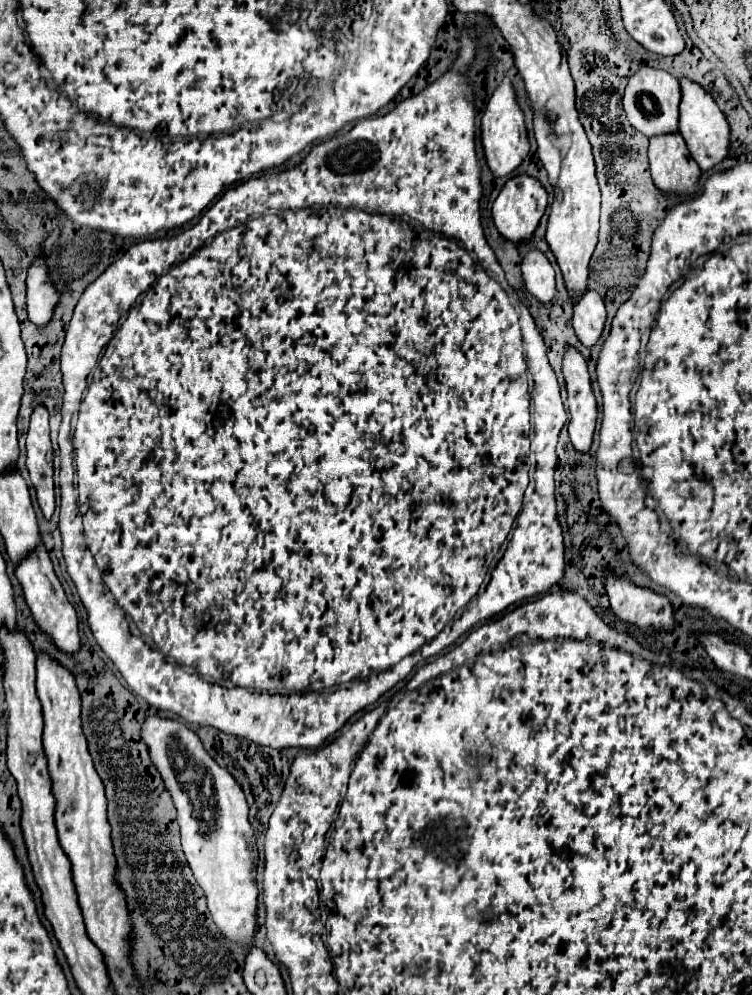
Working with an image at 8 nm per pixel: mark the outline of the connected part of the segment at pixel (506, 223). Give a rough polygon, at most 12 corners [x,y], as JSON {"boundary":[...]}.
{"boundary":[[521,174],[503,186],[493,222],[505,240],[529,242],[547,192]]}

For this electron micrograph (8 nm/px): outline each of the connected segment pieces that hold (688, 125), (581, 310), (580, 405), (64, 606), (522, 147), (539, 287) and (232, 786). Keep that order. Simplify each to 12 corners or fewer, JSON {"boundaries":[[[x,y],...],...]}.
{"boundaries":[[[681,78],[679,132],[703,172],[729,156],[711,94]],[[595,290],[573,306],[573,328],[581,344],[595,346],[607,310]],[[569,348],[563,374],[569,438],[589,452],[597,400],[585,358]],[[43,544],[15,576],[37,628],[65,654],[77,614]],[[509,80],[481,116],[493,176],[515,172],[529,152],[523,112]],[[531,250],[521,262],[527,290],[543,304],[555,294],[555,270]],[[147,716],[181,844],[229,940],[257,928],[257,846],[233,776]]]}

